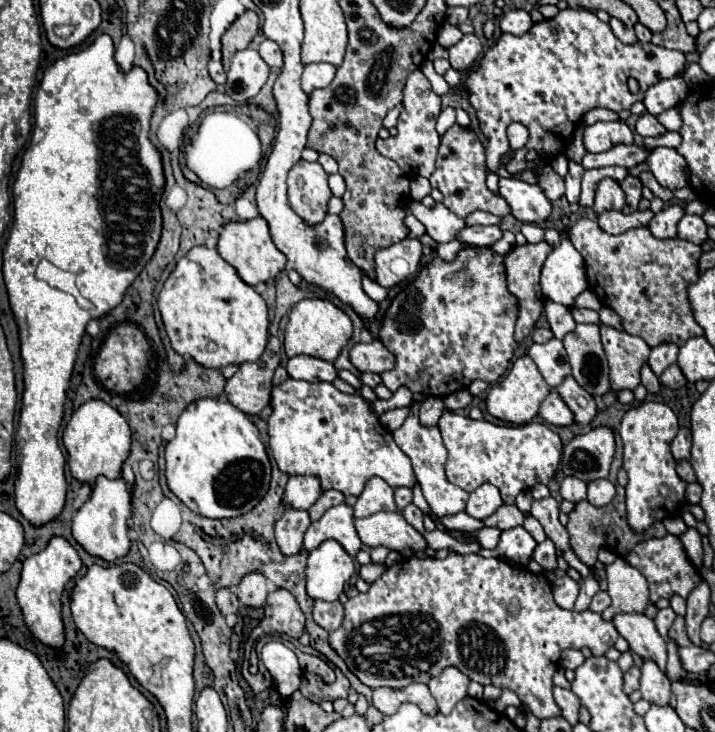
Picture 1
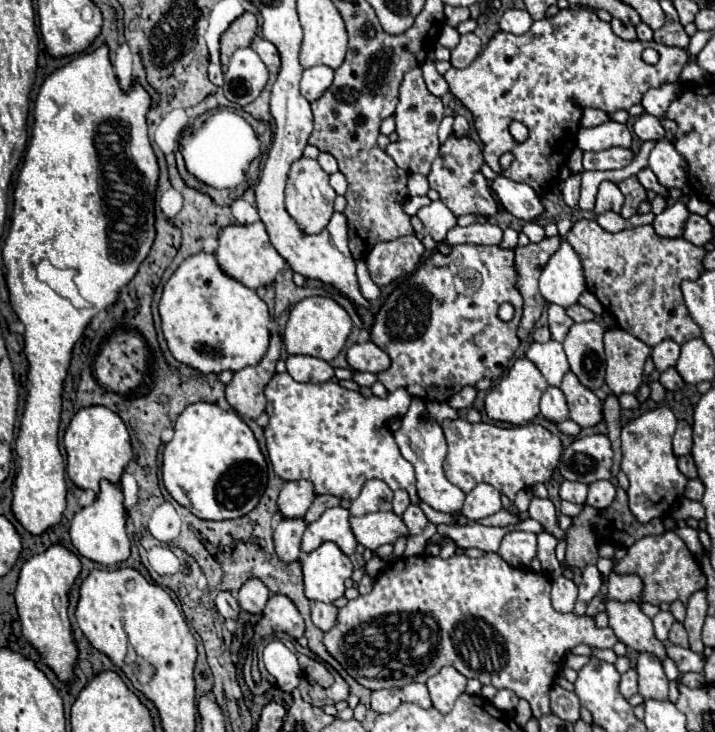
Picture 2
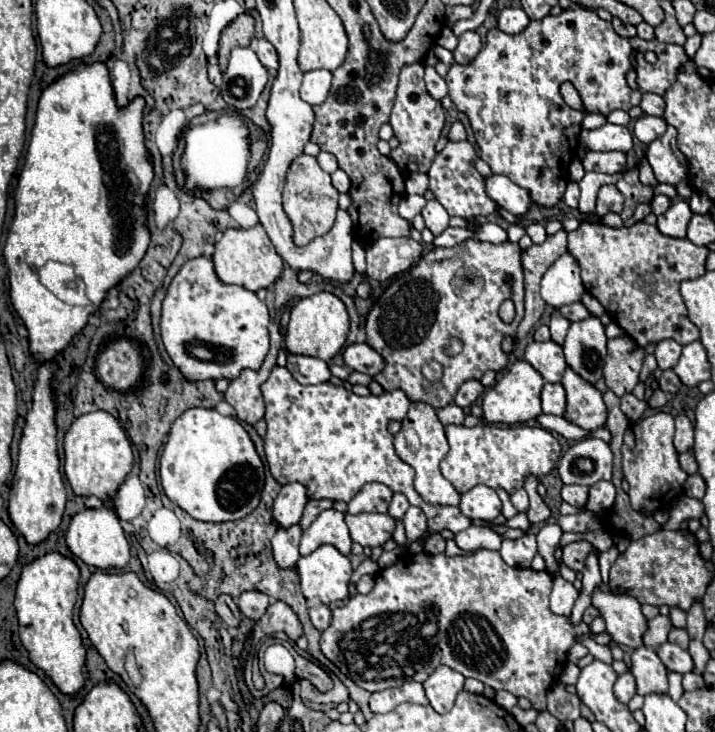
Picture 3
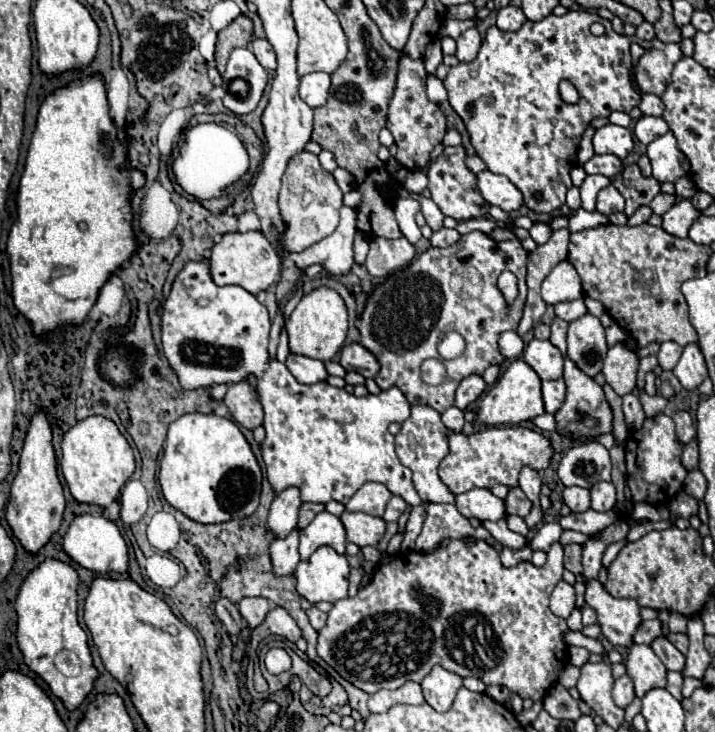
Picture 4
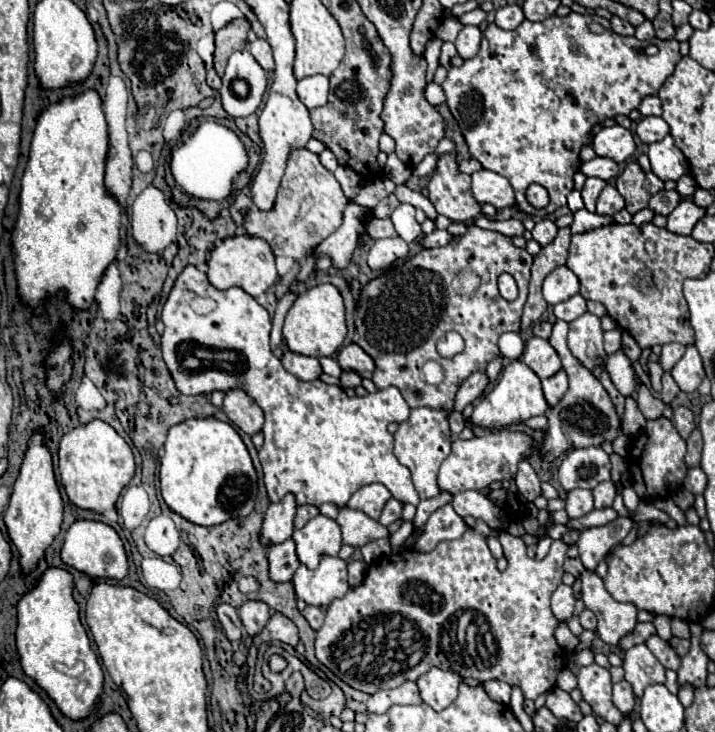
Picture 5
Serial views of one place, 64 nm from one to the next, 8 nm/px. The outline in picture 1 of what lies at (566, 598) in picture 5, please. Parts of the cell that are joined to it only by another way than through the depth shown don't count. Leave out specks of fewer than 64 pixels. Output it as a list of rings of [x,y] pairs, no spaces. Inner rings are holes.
[[[562,576],[562,578],[558,578],[552,584],[552,592],[554,592],[556,604],[562,606],[562,608],[566,608],[566,610],[572,610],[574,608],[578,590],[580,590],[580,584],[576,580],[572,580],[570,576]]]

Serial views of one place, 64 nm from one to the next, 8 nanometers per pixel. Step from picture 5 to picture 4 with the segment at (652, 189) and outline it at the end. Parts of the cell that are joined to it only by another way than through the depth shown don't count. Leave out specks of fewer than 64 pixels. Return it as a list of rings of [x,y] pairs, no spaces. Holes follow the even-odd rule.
[[[636,164],[626,166],[618,176],[614,176],[612,184],[626,200],[626,216],[632,216],[640,206],[650,204],[652,198],[660,192],[660,182],[656,178],[644,178]]]

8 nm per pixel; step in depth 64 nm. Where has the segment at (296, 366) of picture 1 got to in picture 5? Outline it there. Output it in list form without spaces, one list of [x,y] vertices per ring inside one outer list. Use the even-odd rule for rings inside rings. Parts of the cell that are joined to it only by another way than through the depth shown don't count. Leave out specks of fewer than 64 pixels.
[[[290,350],[284,352],[282,364],[290,374],[294,374],[298,380],[304,380],[304,382],[316,380],[322,374],[322,366],[320,366],[318,358],[302,356],[302,354],[296,354],[296,352],[290,352]]]

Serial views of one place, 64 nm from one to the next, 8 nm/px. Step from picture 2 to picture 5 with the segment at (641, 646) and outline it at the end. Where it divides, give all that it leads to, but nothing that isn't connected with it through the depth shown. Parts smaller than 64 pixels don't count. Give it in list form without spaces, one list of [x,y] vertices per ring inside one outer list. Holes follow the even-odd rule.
[[[584,570],[582,576],[582,598],[588,610],[592,610],[598,616],[598,628],[596,632],[600,634],[600,638],[612,646],[618,646],[618,642],[622,640],[622,636],[630,634],[636,626],[636,614],[638,608],[634,608],[634,604],[630,602],[618,602],[614,600],[602,580],[594,574]]]

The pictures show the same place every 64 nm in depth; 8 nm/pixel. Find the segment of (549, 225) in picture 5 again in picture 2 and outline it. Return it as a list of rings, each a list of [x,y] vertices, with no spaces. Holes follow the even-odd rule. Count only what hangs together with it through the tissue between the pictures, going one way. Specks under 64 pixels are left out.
[[[526,222],[522,232],[530,238],[530,242],[542,242],[546,238],[544,236],[544,228],[540,224],[536,224],[536,222]]]

